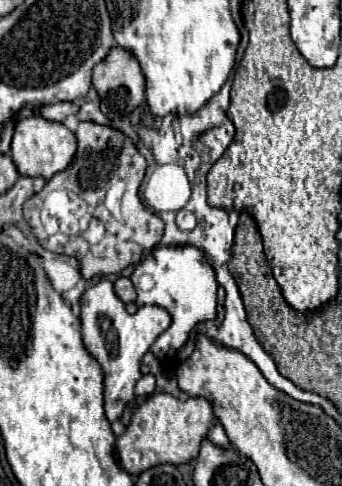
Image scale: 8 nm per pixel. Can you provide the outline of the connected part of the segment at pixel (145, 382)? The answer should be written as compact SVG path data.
M146 374L136 383L135 395L136 396L149 396L154 393L156 388L156 378L154 375Z

